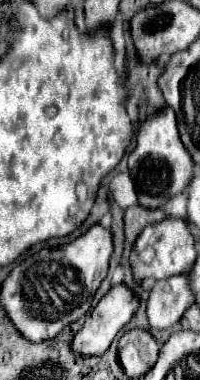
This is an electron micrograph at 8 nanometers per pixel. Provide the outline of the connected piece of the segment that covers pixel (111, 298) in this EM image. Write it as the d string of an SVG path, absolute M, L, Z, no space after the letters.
M115 285L97 303L81 331L71 341L73 355L93 357L109 349L115 335L129 323L139 307L139 299L125 287Z

